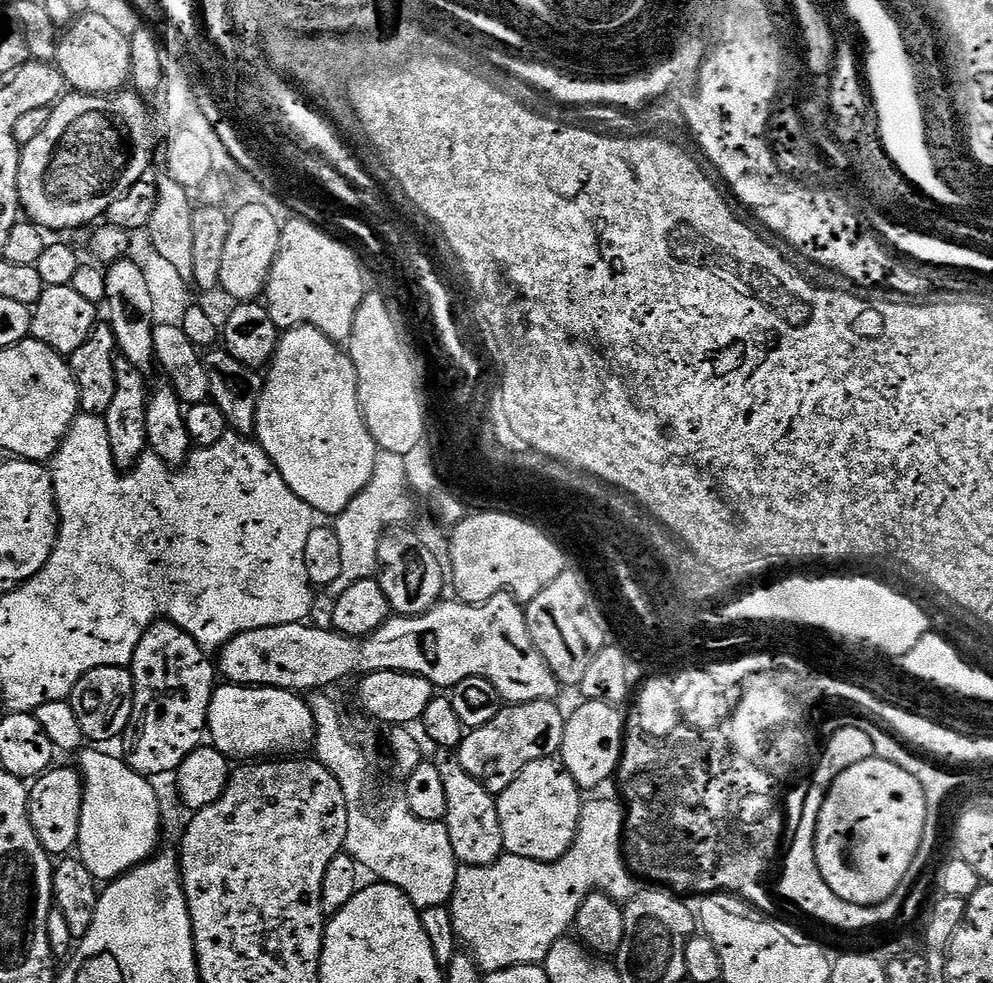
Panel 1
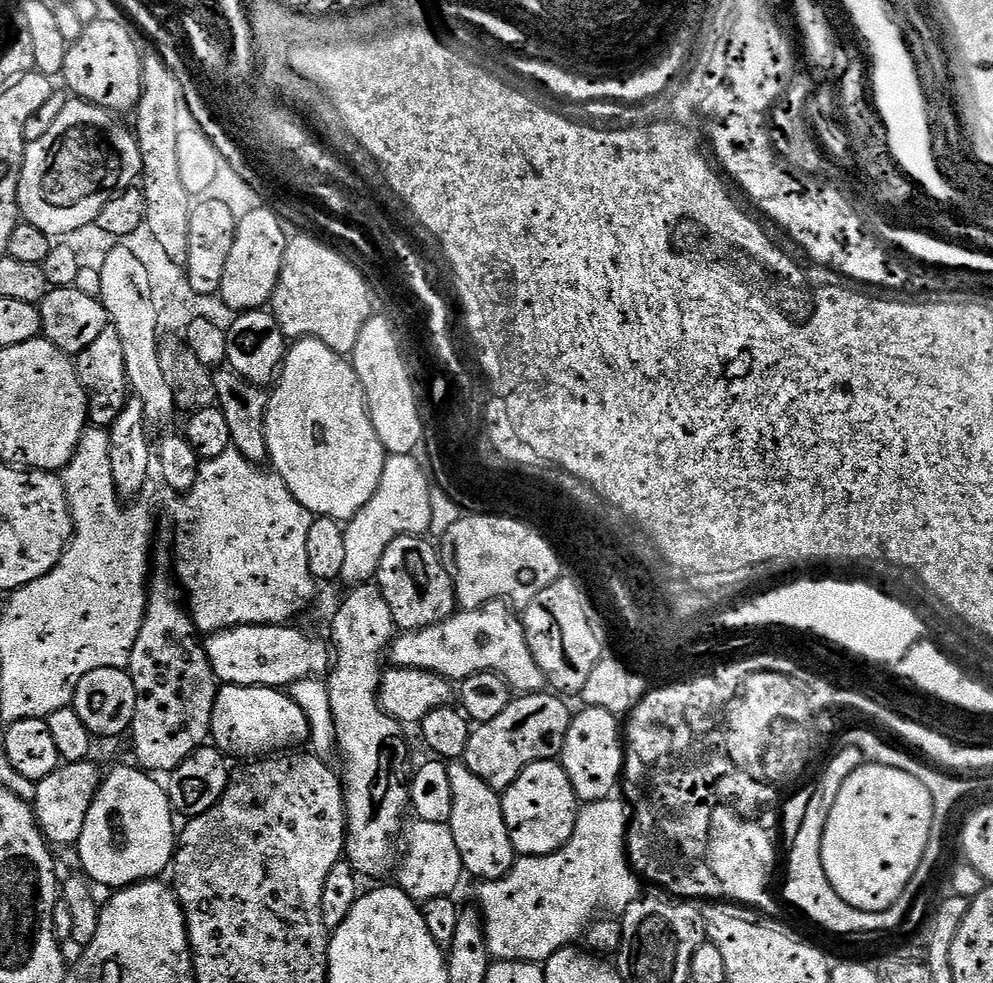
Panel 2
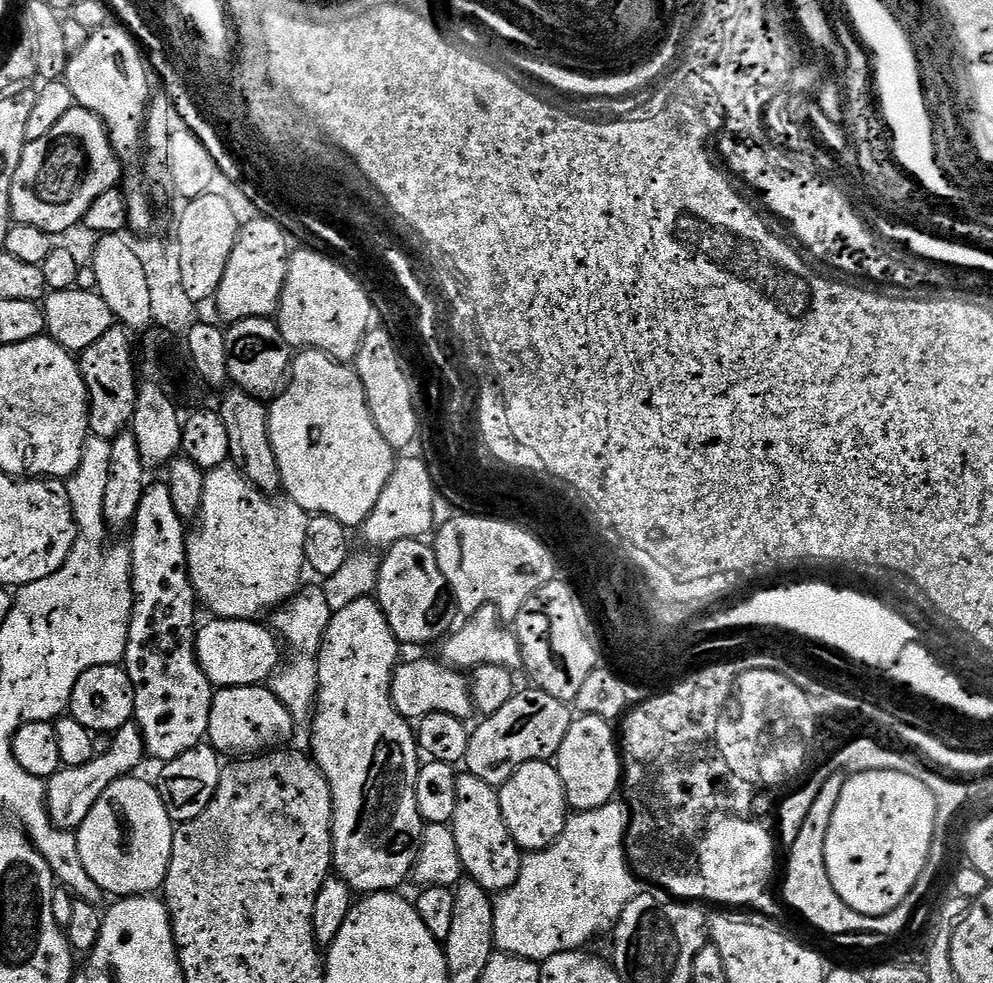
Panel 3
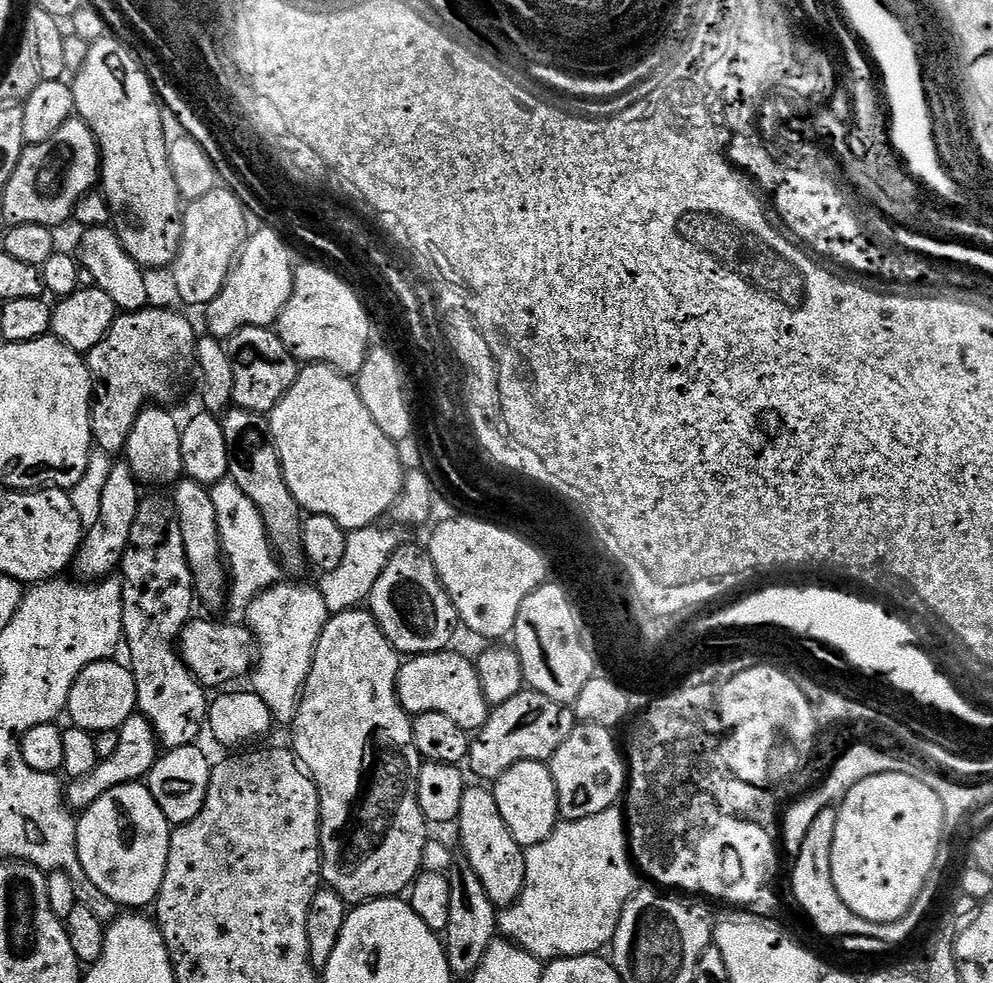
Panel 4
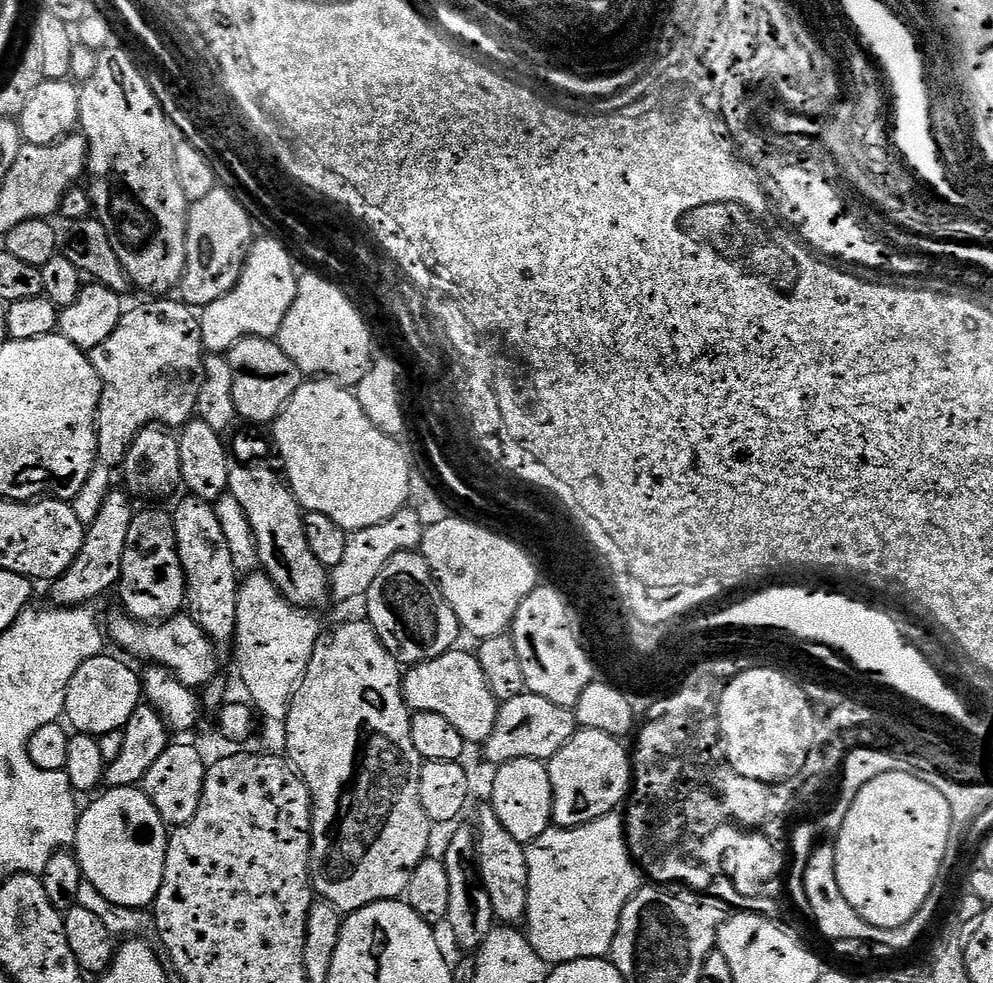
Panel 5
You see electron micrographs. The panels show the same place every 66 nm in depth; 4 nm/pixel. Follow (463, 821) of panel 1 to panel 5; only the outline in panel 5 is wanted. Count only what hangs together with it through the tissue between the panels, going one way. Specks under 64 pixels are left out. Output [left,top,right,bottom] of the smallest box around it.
[474,806,528,926]

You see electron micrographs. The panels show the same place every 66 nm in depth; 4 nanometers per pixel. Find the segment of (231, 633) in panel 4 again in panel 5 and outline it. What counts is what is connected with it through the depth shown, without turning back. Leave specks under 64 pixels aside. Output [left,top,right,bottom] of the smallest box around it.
[106,610,220,690]

